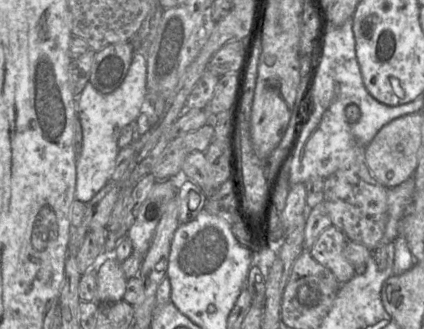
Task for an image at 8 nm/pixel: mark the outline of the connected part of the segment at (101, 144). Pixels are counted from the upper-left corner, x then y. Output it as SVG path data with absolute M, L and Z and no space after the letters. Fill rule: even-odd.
M135 51L126 77L115 91L102 94L88 82L77 97L82 141L77 159L75 199L89 202L110 181L118 156L121 130L141 114L147 92L147 61L143 54Z

